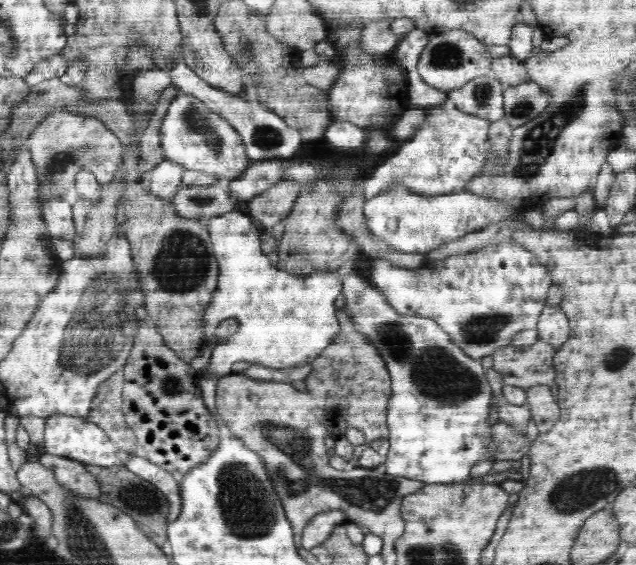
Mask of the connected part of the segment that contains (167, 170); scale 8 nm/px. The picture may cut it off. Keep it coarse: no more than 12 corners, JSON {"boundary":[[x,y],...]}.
{"boundary":[[162,160],[148,171],[144,191],[168,200],[184,170]]}

